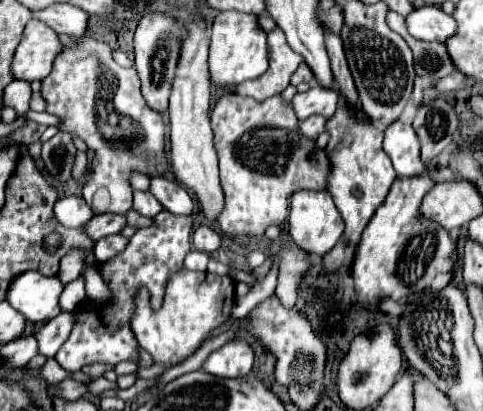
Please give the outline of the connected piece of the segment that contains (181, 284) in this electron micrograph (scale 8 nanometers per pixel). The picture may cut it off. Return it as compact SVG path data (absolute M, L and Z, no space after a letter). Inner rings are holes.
M182 268L166 282L164 302L158 310L150 306L150 294L146 288L134 296L132 330L138 344L148 350L156 364L174 366L182 358L192 356L200 342L220 324L224 324L234 306L234 286L226 276L212 276L208 272L188 272Z

